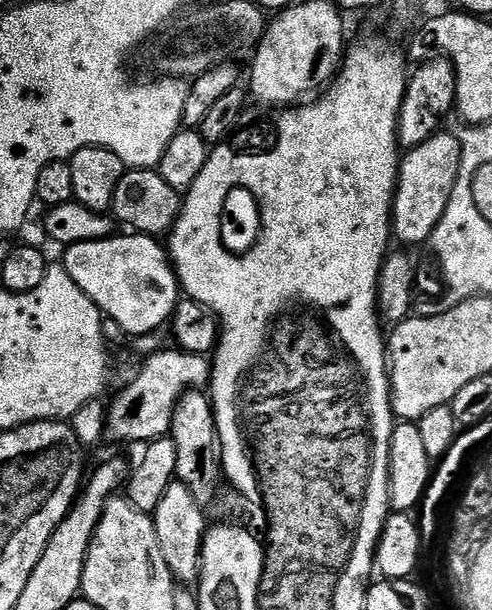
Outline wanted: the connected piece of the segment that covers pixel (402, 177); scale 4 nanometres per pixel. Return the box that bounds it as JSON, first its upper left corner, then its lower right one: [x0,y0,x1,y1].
[392,134,462,244]

